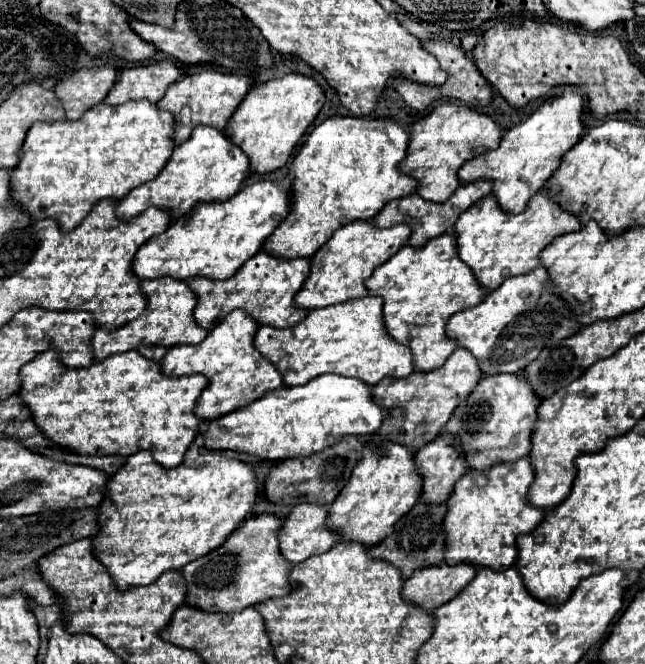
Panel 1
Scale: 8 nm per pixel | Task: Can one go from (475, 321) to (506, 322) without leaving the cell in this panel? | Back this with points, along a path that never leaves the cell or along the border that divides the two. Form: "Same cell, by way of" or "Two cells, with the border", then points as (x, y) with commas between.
Same cell, by way of (491, 318)

